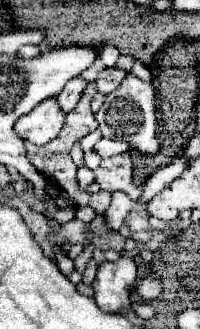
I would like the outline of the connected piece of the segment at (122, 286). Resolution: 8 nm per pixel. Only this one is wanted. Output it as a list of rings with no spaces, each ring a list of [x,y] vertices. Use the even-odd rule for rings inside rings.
[[[122,255],[118,261],[102,263],[98,267],[94,287],[96,305],[104,313],[118,313],[122,309],[132,309],[130,291],[136,283],[136,263],[132,257]]]

